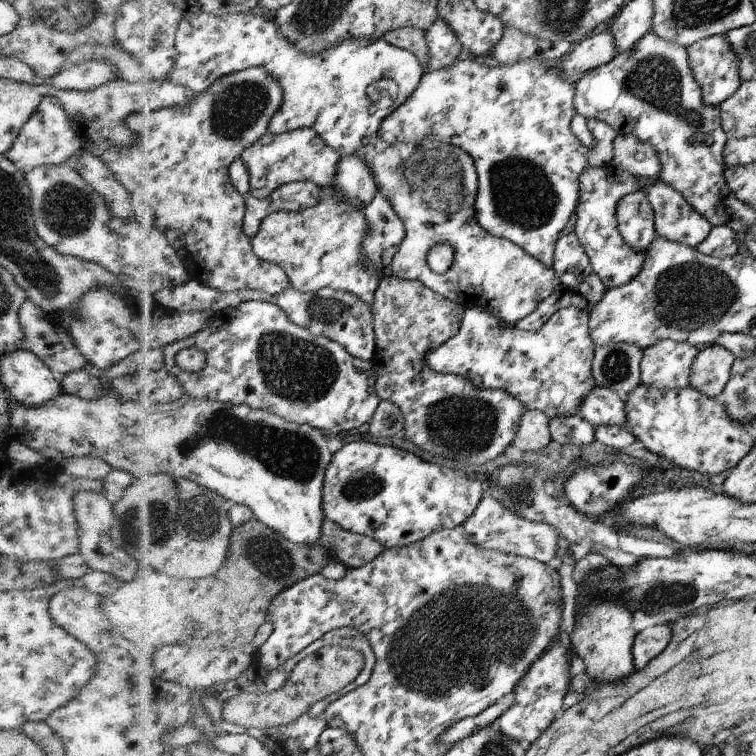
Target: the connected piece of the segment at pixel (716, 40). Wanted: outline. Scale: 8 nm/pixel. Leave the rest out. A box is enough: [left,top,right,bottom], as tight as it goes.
[689,35,742,106]

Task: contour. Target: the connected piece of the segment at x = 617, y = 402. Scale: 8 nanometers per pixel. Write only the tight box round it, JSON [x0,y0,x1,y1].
[578,385,627,428]

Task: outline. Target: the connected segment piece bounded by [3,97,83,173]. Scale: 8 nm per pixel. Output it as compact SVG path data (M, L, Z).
M45 97L38 106L34 115L24 124L12 148L3 156L8 158L16 168L28 173L41 165L64 165L71 157L79 153L82 148L82 138L70 126L60 102L55 97Z

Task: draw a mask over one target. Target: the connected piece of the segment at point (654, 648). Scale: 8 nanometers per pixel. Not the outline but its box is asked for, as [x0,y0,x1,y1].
[634,624,675,670]

